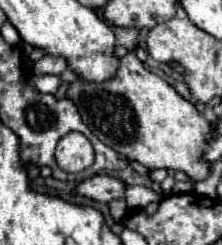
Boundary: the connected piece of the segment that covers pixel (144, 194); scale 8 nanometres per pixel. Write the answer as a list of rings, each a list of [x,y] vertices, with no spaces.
[[[126,186],[124,200],[128,204],[128,210],[144,210],[154,200],[154,194],[144,186]]]

